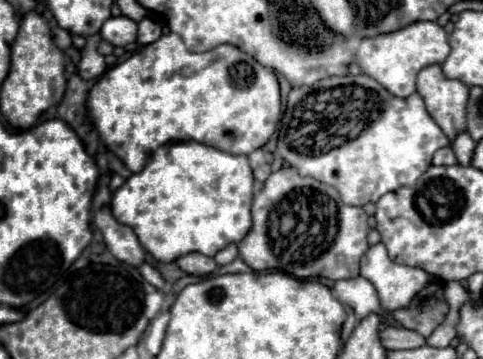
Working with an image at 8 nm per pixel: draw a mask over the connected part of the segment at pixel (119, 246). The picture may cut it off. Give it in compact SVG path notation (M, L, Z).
M108 205L100 207L94 213L92 223L102 231L104 241L106 241L106 247L110 249L110 253L118 261L124 261L124 263L128 263L132 267L138 267L144 261L144 249L140 247L138 237L134 235L134 231L130 227L118 223L112 217Z

